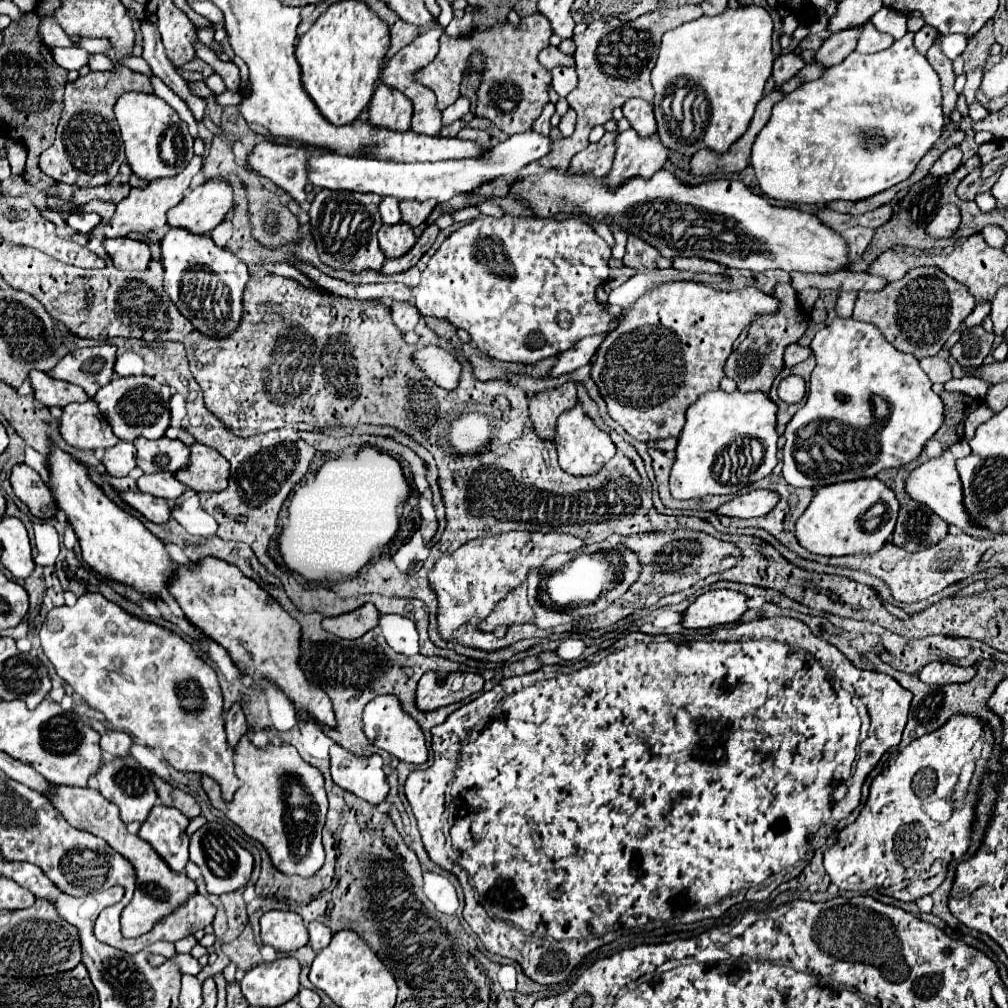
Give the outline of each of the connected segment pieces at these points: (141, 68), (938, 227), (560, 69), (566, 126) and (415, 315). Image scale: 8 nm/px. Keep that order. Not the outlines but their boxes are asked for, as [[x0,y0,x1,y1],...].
[[122,56,152,76],[928,204,960,236],[550,66,578,96],[560,108,576,136],[390,300,420,332]]

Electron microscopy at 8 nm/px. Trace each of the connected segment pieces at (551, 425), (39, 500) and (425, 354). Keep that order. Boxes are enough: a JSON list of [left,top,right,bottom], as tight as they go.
[[530,380,576,440],[10,464,56,520],[414,346,460,390]]

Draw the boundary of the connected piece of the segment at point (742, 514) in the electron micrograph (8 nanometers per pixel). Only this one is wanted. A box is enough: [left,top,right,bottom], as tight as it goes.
[716,490,780,518]

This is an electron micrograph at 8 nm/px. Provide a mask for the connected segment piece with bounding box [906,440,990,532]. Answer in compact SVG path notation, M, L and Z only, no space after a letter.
M962 440L962 442L954 444L954 446L948 448L942 456L932 458L932 460L928 460L926 464L918 466L916 470L912 470L912 472L910 472L910 478L906 480L906 492L908 492L914 500L918 500L918 502L930 506L942 520L946 520L948 524L954 524L954 526L962 528L964 532L990 532L986 526L974 524L972 518L968 516L966 506L964 506L962 482L960 482L960 474L958 474L958 470L956 469L956 462L969 454L970 444L968 444L968 442Z

